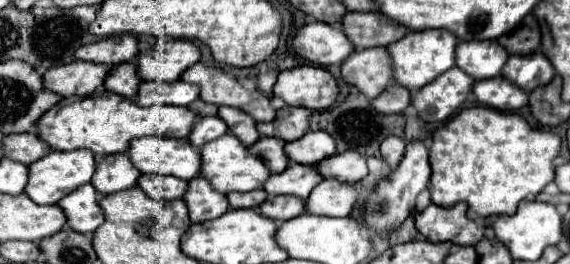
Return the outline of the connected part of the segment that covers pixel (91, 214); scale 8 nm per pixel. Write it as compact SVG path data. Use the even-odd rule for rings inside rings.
M92 184L76 188L74 192L70 192L70 196L58 200L58 206L64 210L68 226L76 232L92 234L104 222L102 210L98 206L98 192Z

